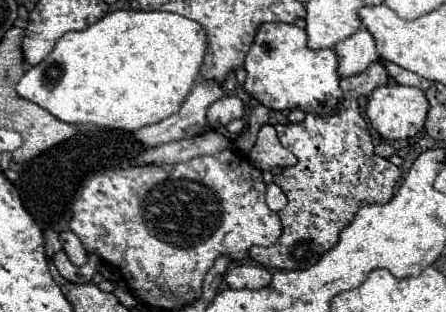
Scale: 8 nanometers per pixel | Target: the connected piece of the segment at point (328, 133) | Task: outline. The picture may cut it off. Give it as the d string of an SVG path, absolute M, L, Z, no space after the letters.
M372 63L366 71L352 75L352 77L344 77L340 81L340 87L344 91L344 103L336 115L318 117L314 113L308 113L302 123L276 125L280 143L298 157L298 163L294 167L284 169L282 175L274 177L274 183L280 185L288 197L288 205L278 213L282 219L284 233L278 239L278 243L272 247L250 249L250 257L258 265L264 265L268 269L308 269L314 263L318 263L318 259L338 243L340 231L354 219L360 207L370 205L370 203L388 203L394 197L394 189L400 179L400 167L396 167L388 159L372 155L374 153L372 137L370 137L366 121L362 119L360 105L358 105L358 99L362 95L372 93L372 89L384 85L386 81L388 81L386 69L380 63Z

